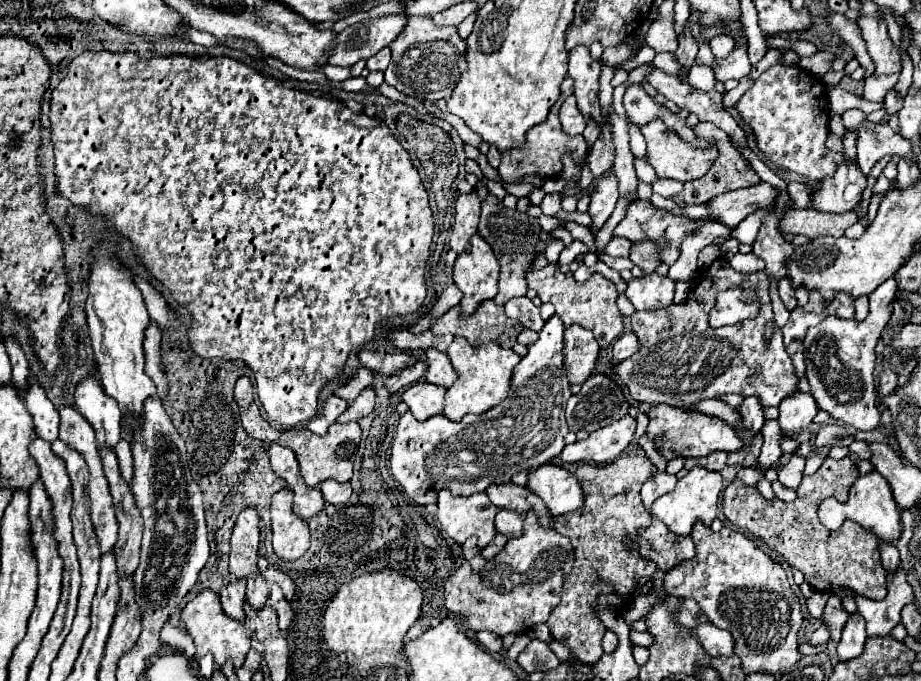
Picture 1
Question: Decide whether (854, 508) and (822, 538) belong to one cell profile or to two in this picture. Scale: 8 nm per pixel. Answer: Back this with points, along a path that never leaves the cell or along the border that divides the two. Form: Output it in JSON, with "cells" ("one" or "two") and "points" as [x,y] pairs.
{"cells":"two","points":[[818,516],[819,521],[830,530],[837,530],[847,519],[852,519],[863,527]]}

